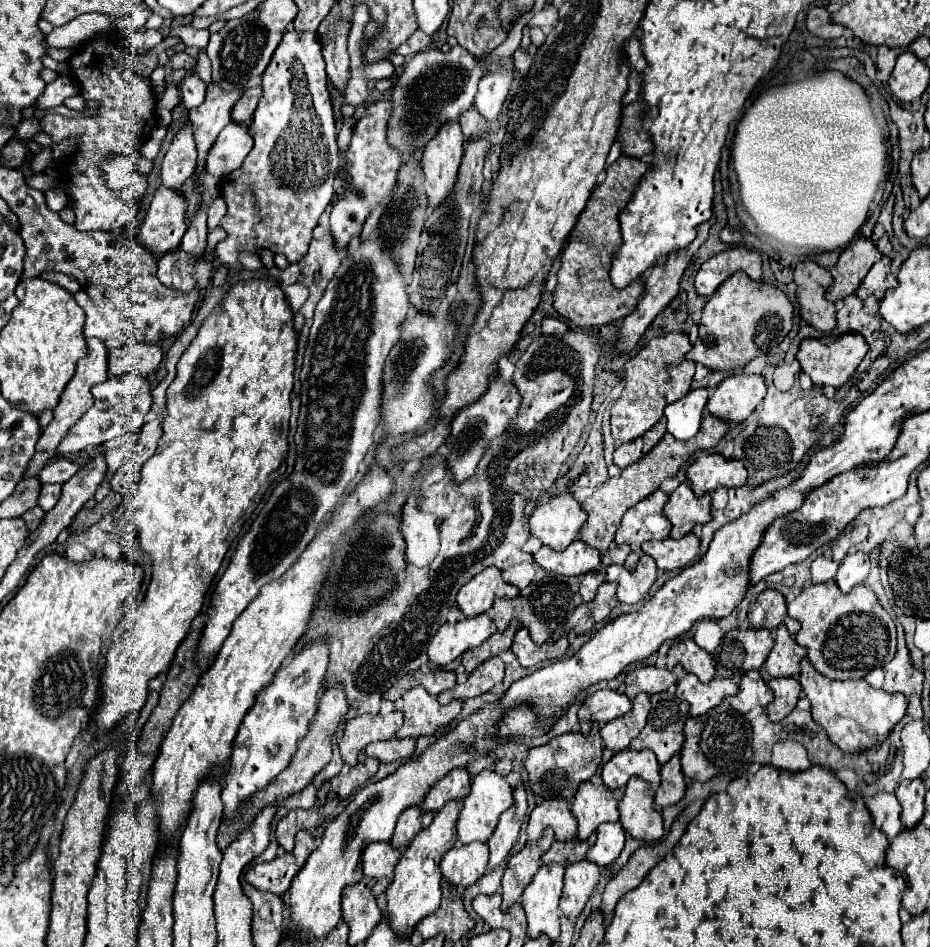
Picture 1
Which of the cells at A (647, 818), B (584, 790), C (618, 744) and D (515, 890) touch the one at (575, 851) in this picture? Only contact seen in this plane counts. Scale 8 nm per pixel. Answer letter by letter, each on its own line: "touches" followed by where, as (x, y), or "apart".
A: apart
B: touches (585, 839)
C: apart
D: touches (546, 850)

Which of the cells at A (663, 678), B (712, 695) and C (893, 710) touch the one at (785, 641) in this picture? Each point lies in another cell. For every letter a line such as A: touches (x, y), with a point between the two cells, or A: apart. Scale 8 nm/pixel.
A: apart
B: apart
C: touches (799, 666)

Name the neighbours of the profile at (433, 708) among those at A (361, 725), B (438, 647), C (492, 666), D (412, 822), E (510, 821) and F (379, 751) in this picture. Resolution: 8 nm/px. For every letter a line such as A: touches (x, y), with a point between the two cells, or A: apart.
A: touches (402, 723)
B: apart
C: touches (448, 702)
D: apart
E: apart
F: touches (405, 737)

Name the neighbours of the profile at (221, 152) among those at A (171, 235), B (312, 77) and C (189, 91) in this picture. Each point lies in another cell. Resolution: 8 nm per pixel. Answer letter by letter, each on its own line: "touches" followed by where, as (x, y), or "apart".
A: apart
B: touches (246, 154)
C: apart

